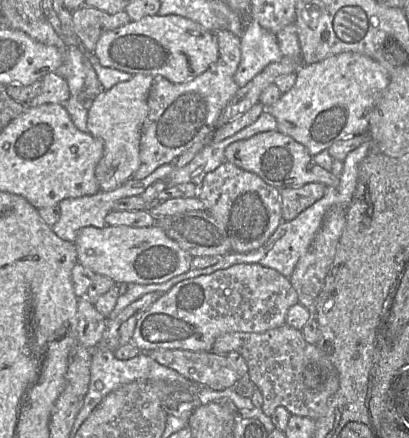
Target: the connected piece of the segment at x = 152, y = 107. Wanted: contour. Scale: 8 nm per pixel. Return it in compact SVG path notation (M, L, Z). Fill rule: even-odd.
M227 30L214 33L218 44L218 59L204 73L176 84L162 76L154 76L148 95L148 116L142 127L140 167L133 175L143 180L162 165L172 161L195 143L210 139L218 127L218 119L238 91L234 75L241 59L241 37Z

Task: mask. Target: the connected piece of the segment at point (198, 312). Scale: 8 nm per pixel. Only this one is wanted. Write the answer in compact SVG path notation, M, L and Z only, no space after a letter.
M257 263L235 264L177 283L158 298L137 320L130 343L141 352L157 349L211 351L215 340L226 333L262 333L286 324L290 307L298 303L297 293L290 279L275 269Z

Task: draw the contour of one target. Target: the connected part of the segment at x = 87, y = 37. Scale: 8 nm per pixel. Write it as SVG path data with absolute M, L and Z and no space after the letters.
M83 5L72 12L74 34L87 54L93 54L96 43L104 32L117 29L129 22L129 16L125 11L108 14Z

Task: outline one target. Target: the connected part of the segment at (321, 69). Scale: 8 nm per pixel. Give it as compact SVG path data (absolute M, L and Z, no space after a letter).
M344 52L314 64L302 65L296 75L294 86L266 110L275 117L277 131L301 143L312 156L328 149L336 141L368 132L369 113L390 82L388 72L377 61L354 52Z

